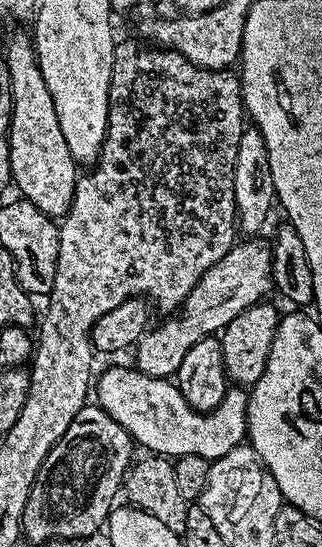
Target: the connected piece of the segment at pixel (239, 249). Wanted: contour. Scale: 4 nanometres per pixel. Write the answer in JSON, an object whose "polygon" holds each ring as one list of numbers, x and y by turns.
{"polygon":[[248,238,243,242,233,244,232,249,226,255,218,258,218,262,214,262,214,266,210,266,210,270,206,270,206,274,202,274,198,278,194,290,190,290,190,294,184,299,175,314,164,318,157,328,156,325,149,327,148,331,140,337,139,344,134,348,134,353,136,352,135,367,148,376,175,377,178,366,182,366,182,358,186,358,186,350,190,350,190,346,194,346,194,342,202,342,202,338,216,336,223,332,227,324,234,322,234,318,238,314,242,314,242,310,261,303,267,297,264,295,268,291,270,293,273,291,271,247,265,241,263,244,260,238]]}

